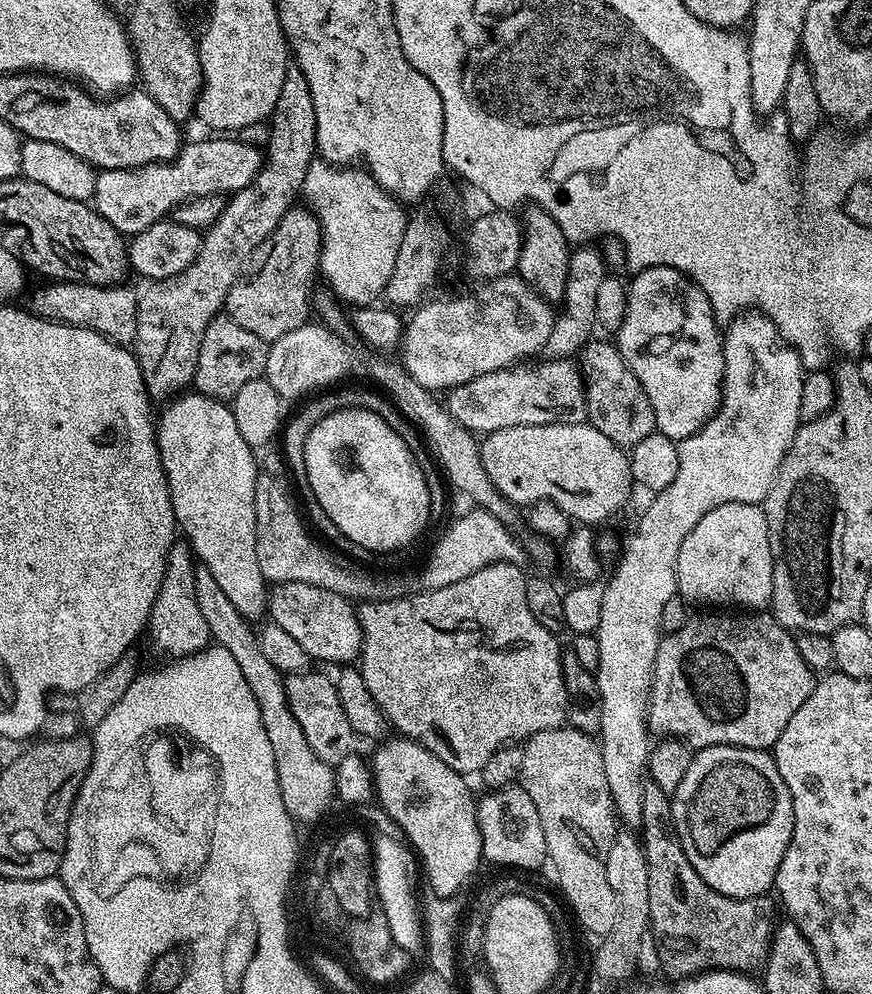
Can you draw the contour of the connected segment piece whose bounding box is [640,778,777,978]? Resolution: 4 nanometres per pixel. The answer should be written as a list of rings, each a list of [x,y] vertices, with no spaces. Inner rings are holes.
[[[651,778],[645,779],[640,828],[650,874],[650,935],[656,941],[661,969],[672,978],[687,978],[718,968],[745,974],[763,969],[777,919],[769,897],[739,900],[718,894],[690,866],[690,858],[686,858],[671,823],[670,796]]]

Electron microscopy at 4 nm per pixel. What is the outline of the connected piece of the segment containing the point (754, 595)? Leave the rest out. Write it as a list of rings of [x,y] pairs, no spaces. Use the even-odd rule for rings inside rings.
[[[726,502],[682,542],[676,563],[676,591],[689,605],[733,604],[736,610],[764,610],[772,602],[772,551],[766,514],[760,504]]]

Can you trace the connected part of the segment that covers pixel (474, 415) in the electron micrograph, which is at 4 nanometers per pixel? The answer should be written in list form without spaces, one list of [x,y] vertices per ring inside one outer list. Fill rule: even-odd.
[[[551,358],[541,359],[541,364],[532,364],[536,362],[521,362],[511,368],[500,368],[497,372],[490,374],[482,374],[478,378],[474,378],[465,384],[459,384],[457,388],[451,389],[447,393],[446,407],[449,414],[454,417],[459,424],[466,426],[473,434],[487,434],[494,430],[506,430],[510,426],[534,426],[535,424],[583,424],[588,415],[588,407],[586,406],[586,398],[584,397],[584,378],[581,369],[577,367],[571,359],[553,360]]]

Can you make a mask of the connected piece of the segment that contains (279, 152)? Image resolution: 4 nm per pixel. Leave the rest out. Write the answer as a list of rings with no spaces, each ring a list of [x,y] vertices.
[[[295,62],[288,65],[285,81],[282,82],[281,93],[278,94],[278,101],[275,102],[269,124],[271,138],[259,174],[250,186],[236,192],[225,201],[218,221],[205,231],[200,241],[198,258],[194,258],[194,262],[190,262],[186,270],[170,278],[151,281],[147,285],[148,289],[139,293],[138,330],[134,341],[134,355],[142,370],[148,395],[153,401],[164,402],[169,398],[175,398],[195,381],[198,350],[202,346],[202,334],[206,326],[215,316],[221,315],[226,298],[230,294],[230,286],[234,286],[234,282],[240,277],[244,264],[254,254],[254,250],[258,250],[261,242],[273,232],[274,227],[289,209],[297,203],[303,191],[306,174],[316,158],[317,115],[314,114],[313,95],[310,94],[306,76]]]

